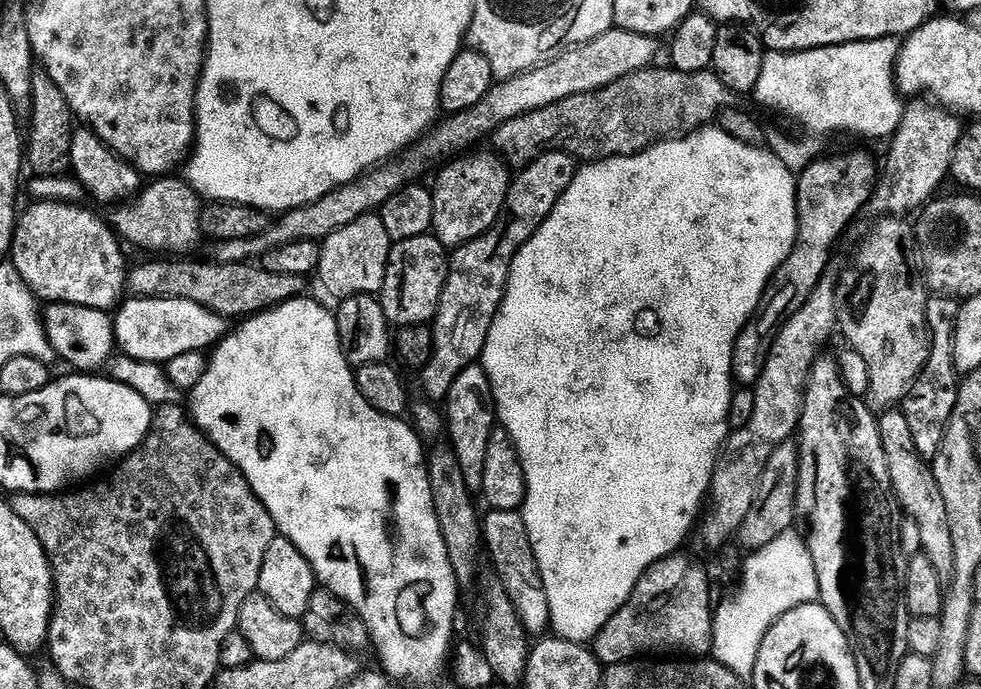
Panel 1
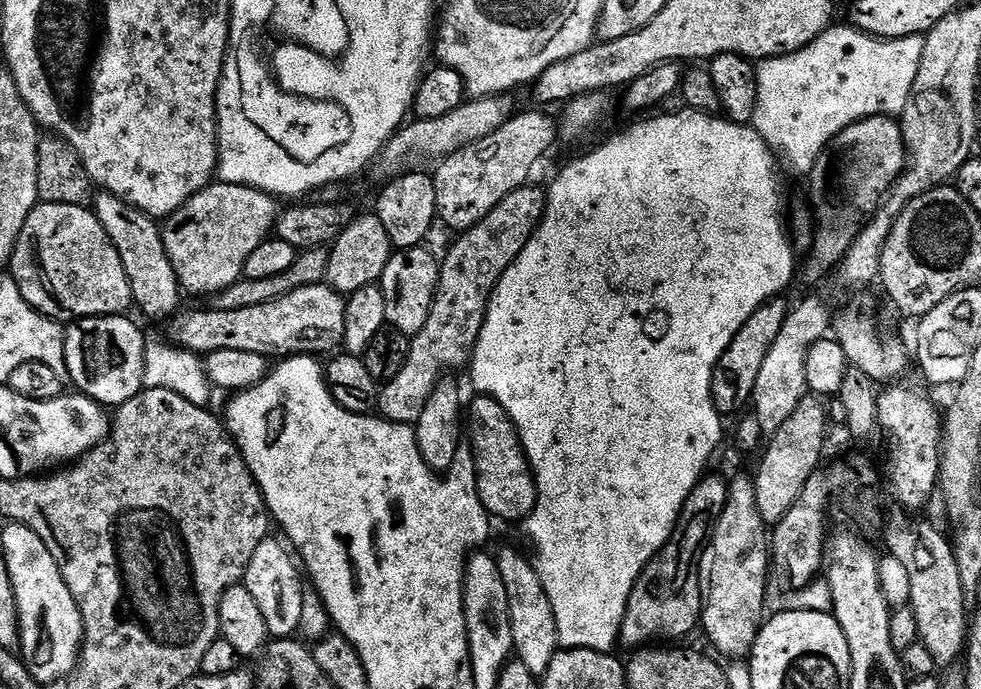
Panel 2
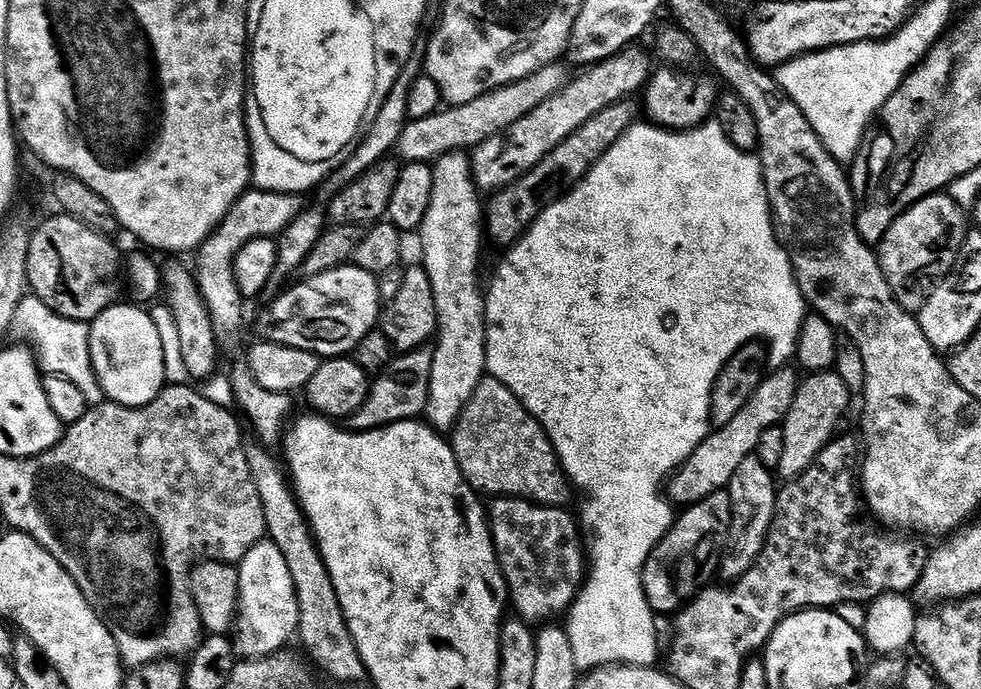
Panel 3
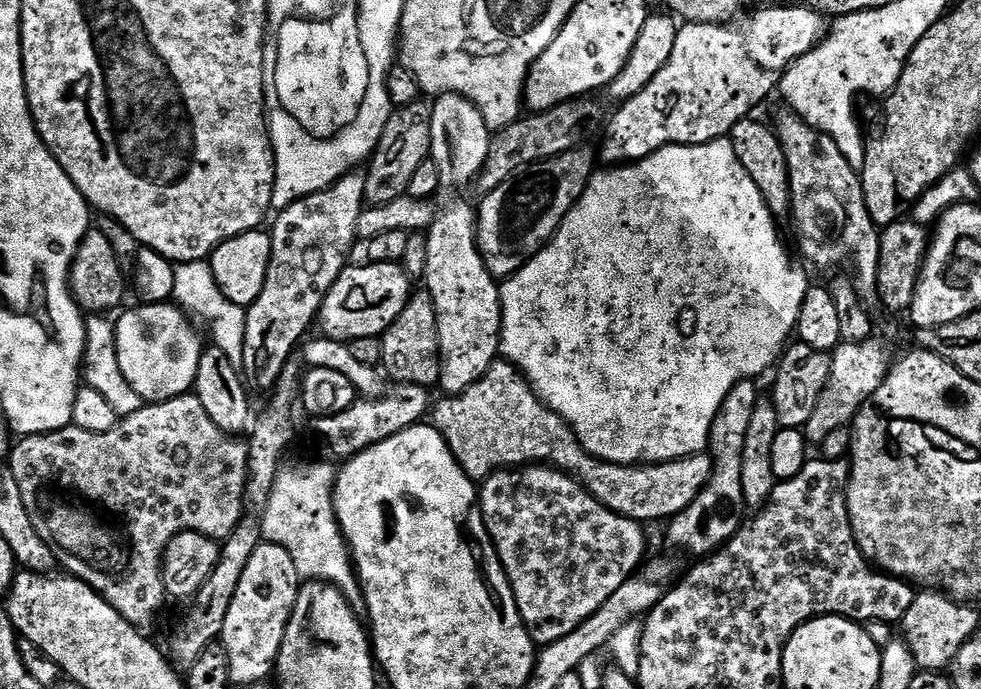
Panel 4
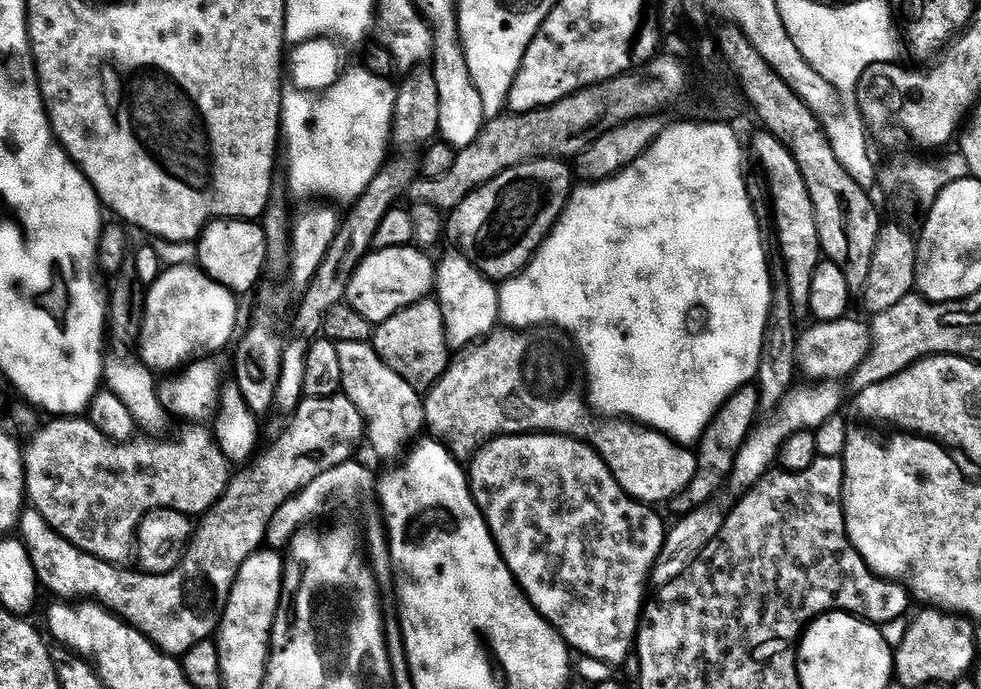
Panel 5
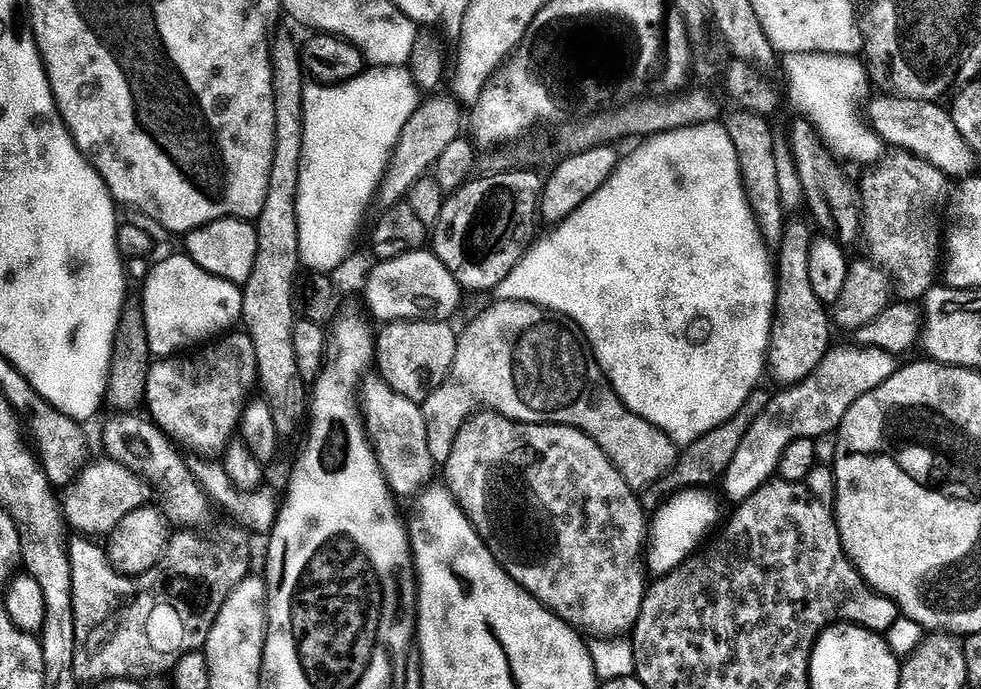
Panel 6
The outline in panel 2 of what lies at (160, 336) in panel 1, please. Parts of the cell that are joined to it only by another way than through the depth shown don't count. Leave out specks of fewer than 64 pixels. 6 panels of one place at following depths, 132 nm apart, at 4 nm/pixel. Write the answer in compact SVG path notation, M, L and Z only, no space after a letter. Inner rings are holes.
M321 282L306 285L305 288L294 290L262 306L246 306L246 310L185 311L179 318L171 321L171 339L178 342L179 347L195 354L218 350L242 350L269 358L321 354L320 352L332 354L344 343L347 310L345 297L335 288Z

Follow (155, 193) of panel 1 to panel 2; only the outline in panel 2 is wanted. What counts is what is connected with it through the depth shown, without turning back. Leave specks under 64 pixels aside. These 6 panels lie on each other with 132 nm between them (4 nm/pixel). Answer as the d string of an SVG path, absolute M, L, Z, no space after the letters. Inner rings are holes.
M220 180L191 196L176 212L167 217L162 226L163 246L174 266L176 276L180 279L181 289L185 293L193 292L196 296L211 298L216 293L234 286L234 282L244 276L246 258L250 258L250 254L261 242L269 239L275 231L277 218L282 213L278 204L279 201L271 193Z

